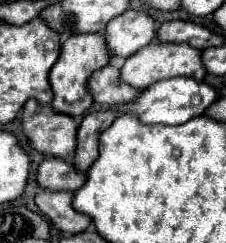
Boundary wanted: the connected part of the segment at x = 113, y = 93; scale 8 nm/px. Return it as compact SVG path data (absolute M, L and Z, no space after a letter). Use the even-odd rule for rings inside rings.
M105 65L103 69L95 71L87 81L87 89L95 103L109 105L109 107L131 101L139 93L137 89L119 81L119 69L113 65Z

